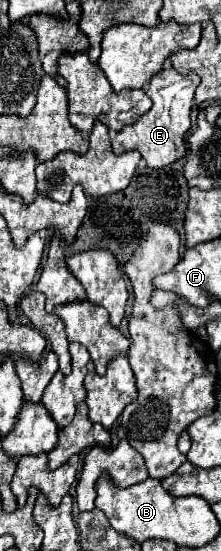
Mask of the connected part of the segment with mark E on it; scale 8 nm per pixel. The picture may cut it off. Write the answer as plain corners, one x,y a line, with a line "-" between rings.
173,68
161,70
155,78
151,78
145,94
151,98
153,106
147,114
139,116
135,124
123,128
115,140
113,146
119,148
115,153
121,154
127,150
137,150
145,160
147,166
153,170
159,170
167,164
173,164
175,160
185,156
185,134
191,128
191,106
193,106
193,94
199,86
199,76
195,72
191,74
179,74

